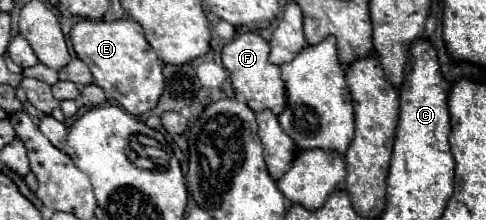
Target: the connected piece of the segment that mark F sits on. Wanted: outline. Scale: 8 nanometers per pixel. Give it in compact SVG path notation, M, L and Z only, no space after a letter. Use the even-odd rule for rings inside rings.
M246 32L222 48L222 64L230 72L234 92L240 92L254 112L268 108L278 116L286 106L286 88L280 76L280 68L268 62L268 54L268 42L256 32Z

